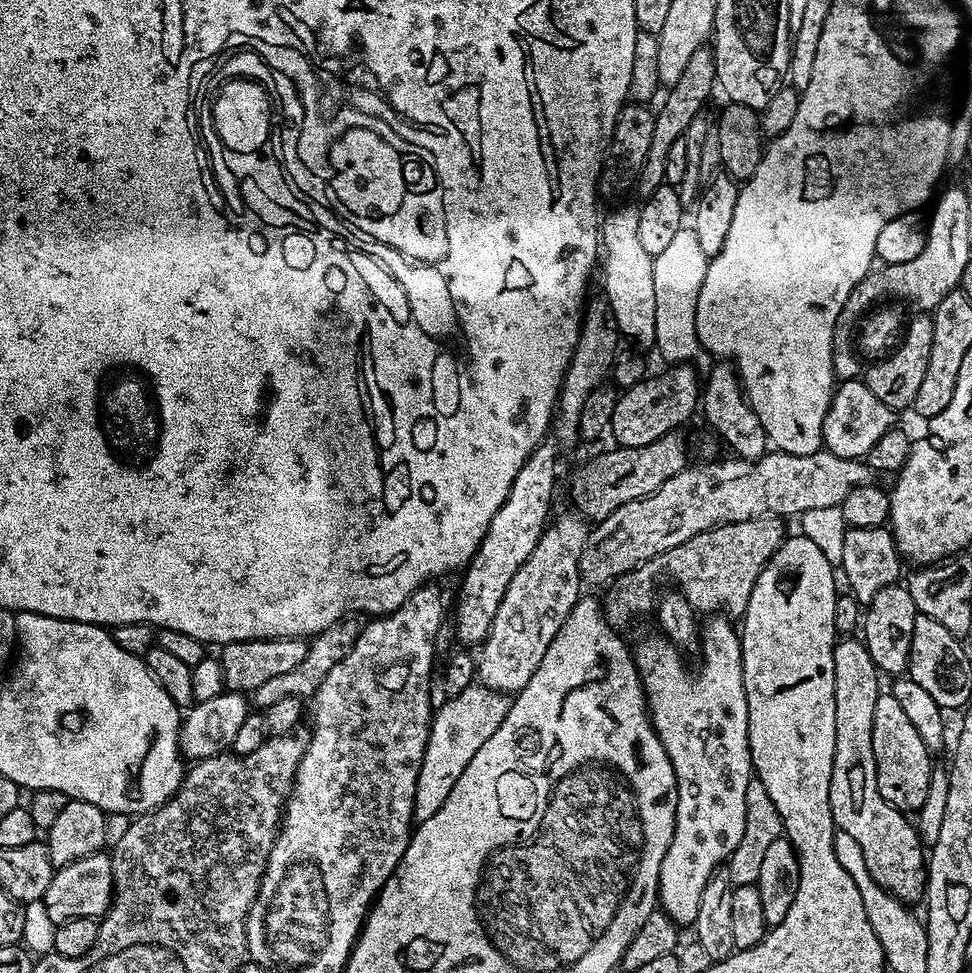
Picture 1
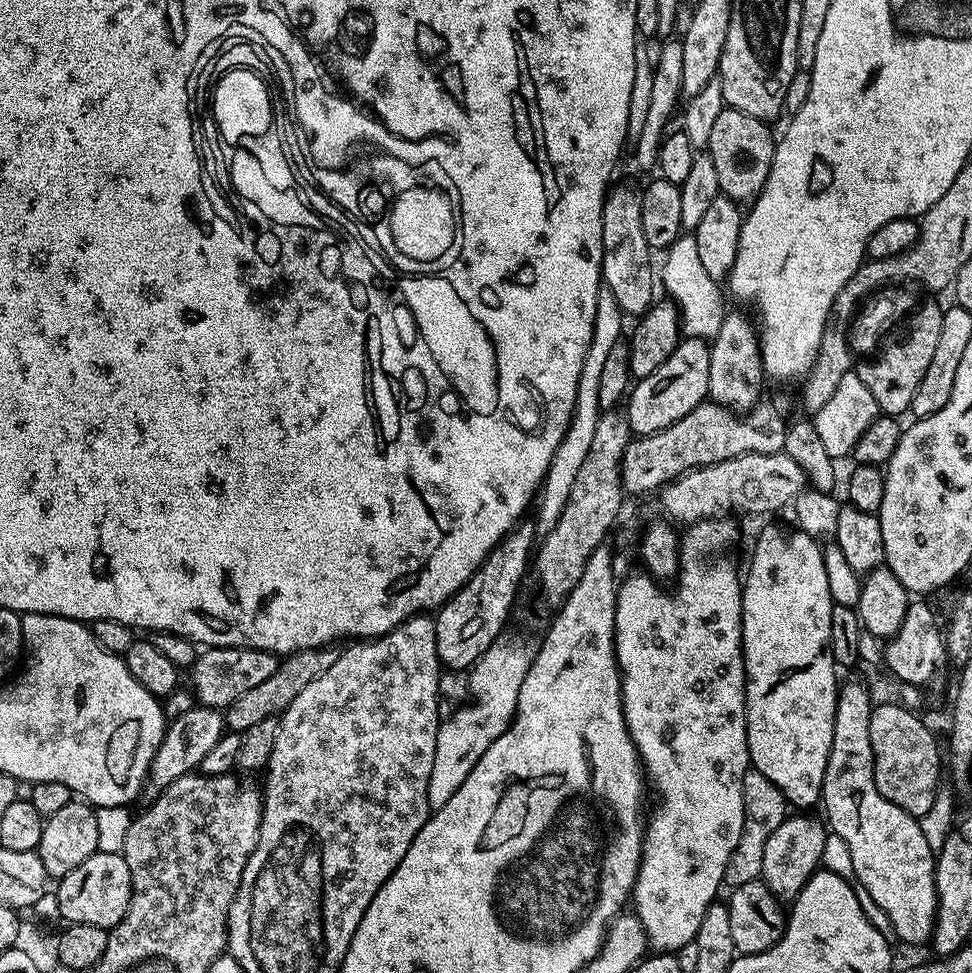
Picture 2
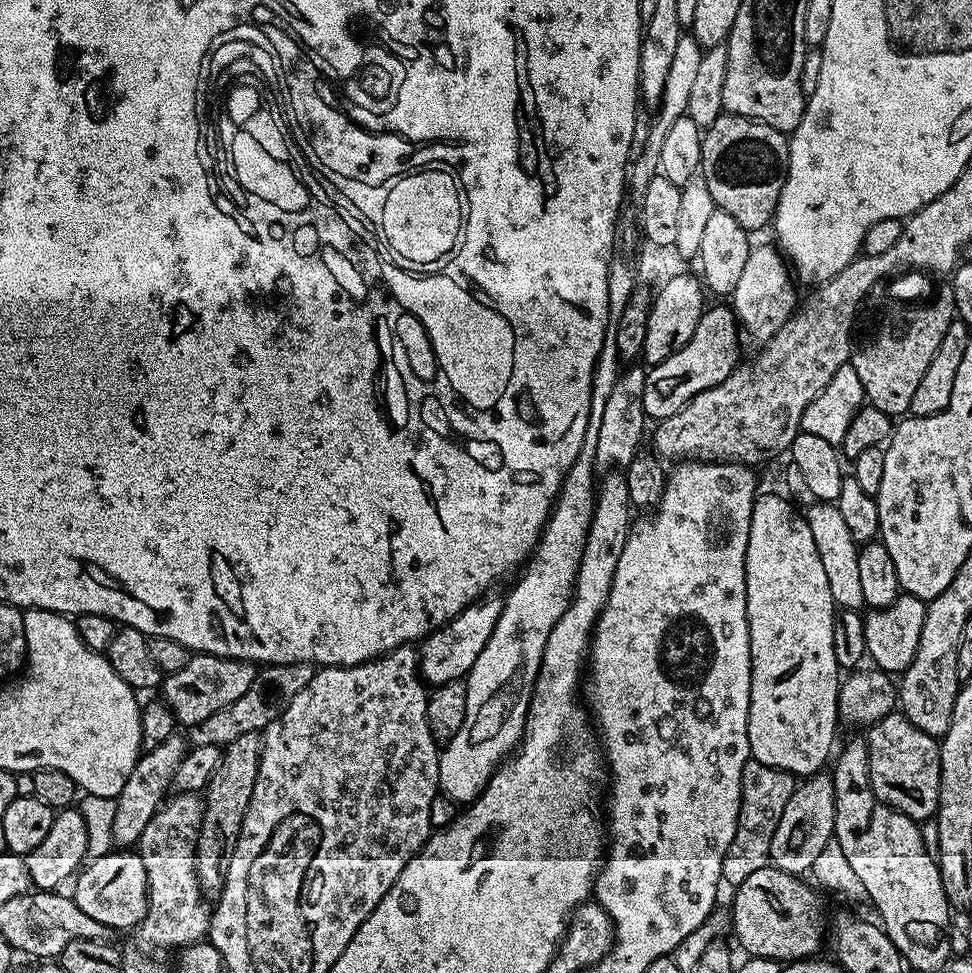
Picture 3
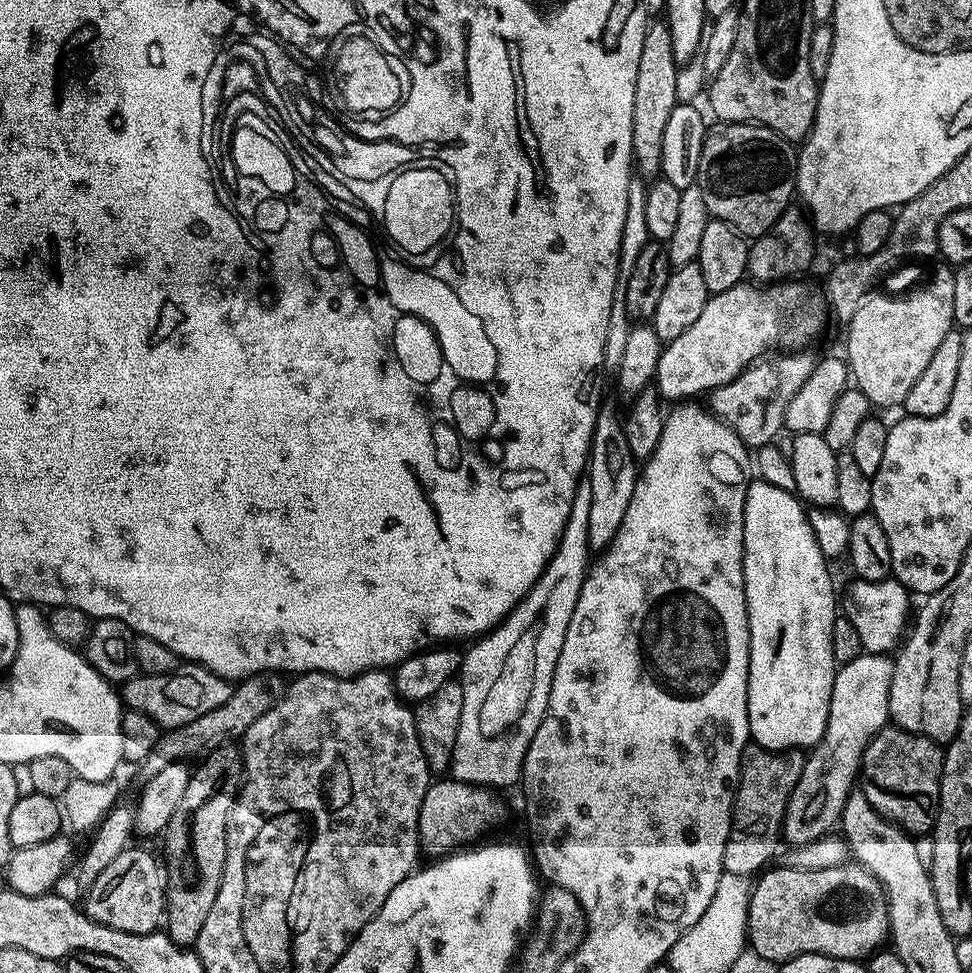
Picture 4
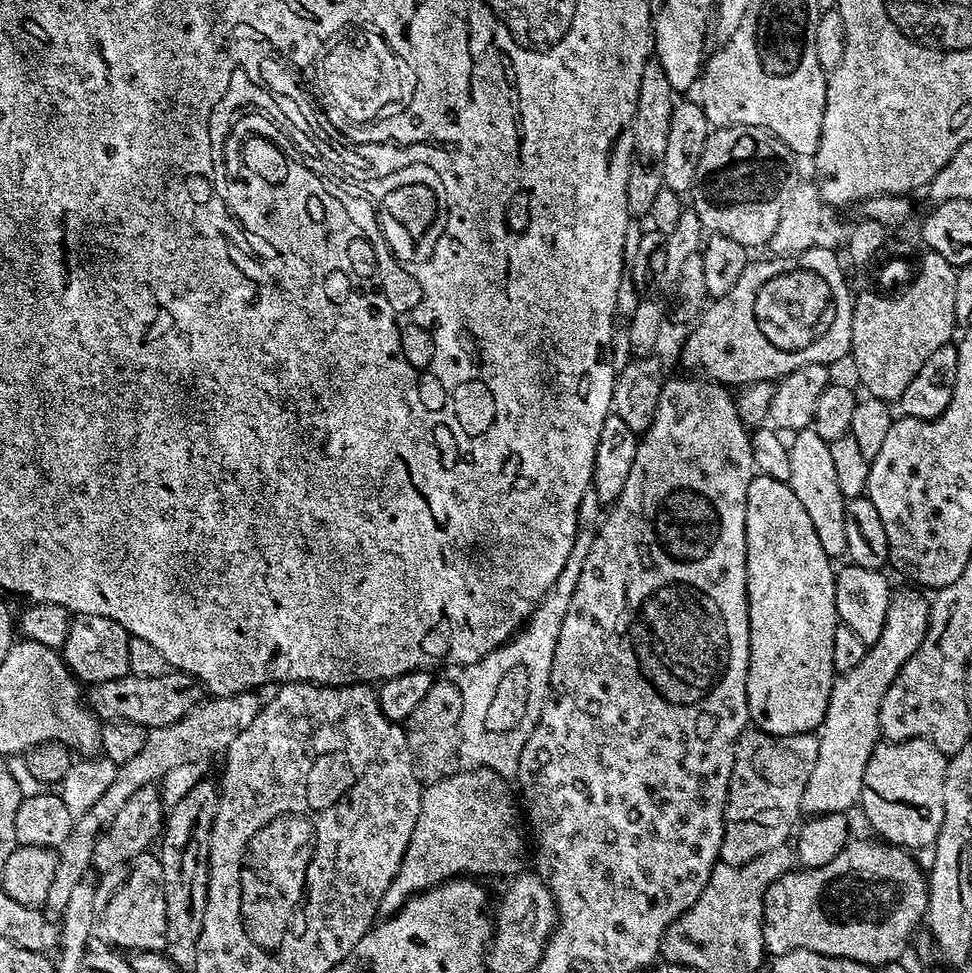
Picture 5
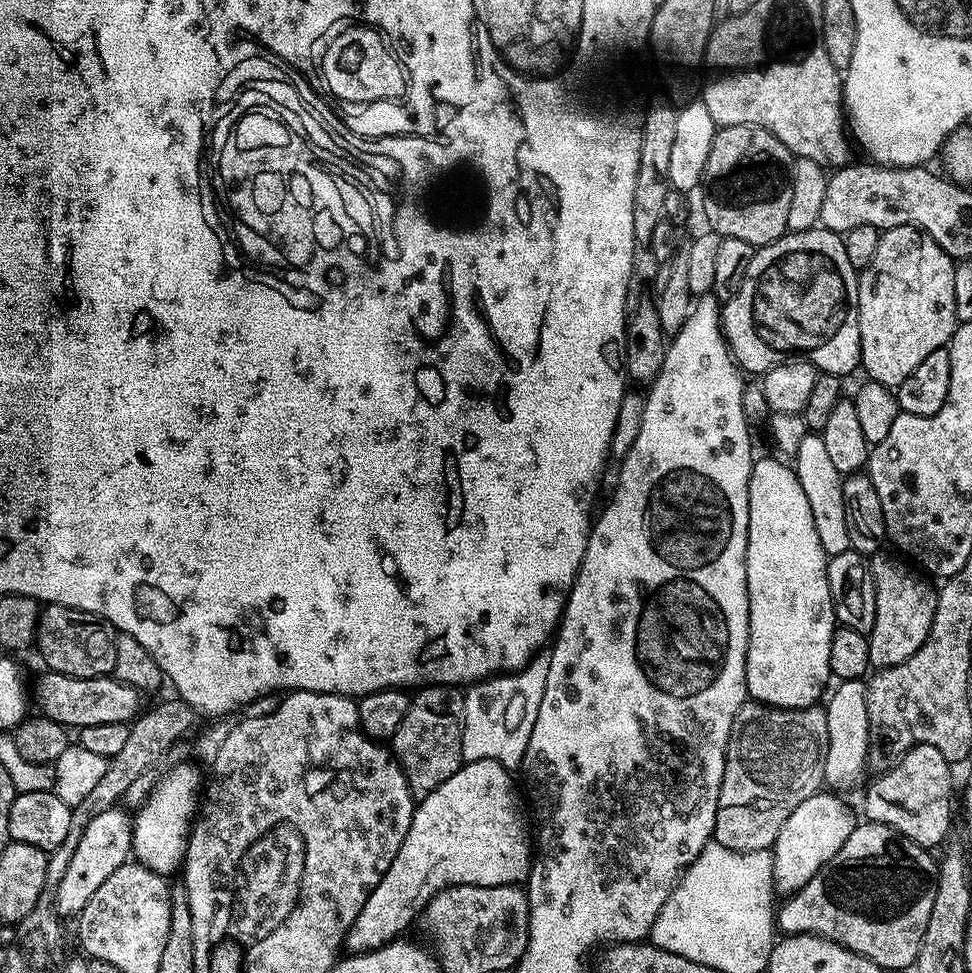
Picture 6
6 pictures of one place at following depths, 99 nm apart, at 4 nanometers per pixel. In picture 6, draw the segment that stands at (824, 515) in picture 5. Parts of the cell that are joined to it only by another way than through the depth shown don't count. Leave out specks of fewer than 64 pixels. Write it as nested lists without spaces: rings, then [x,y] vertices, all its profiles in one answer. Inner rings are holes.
[[[809,434],[802,438],[794,457],[794,467],[798,482],[802,482],[802,490],[806,490],[806,500],[810,502],[810,514],[814,514],[814,526],[818,530],[818,542],[822,542],[825,557],[831,558],[849,551],[850,530],[846,522],[846,506],[844,505],[844,482],[826,450],[823,435]]]

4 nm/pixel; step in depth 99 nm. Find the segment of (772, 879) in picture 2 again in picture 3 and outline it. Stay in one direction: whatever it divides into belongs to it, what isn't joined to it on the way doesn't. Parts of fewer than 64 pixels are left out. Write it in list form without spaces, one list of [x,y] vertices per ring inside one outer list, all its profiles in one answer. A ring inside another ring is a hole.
[[[831,775],[807,777],[797,787],[790,802],[786,802],[786,810],[782,810],[778,830],[774,830],[774,838],[770,842],[771,867],[789,872],[792,876],[804,874],[807,868],[809,871],[815,865],[818,854],[822,854],[822,846],[833,840],[835,830],[836,799]]]

